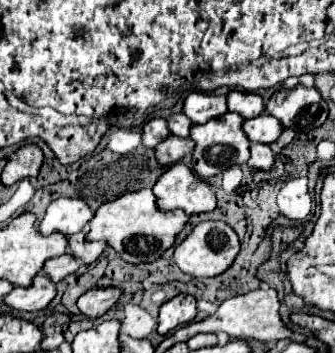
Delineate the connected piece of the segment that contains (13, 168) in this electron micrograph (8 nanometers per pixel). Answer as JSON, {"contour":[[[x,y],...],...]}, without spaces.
{"contour":[[[25,144],[9,156],[7,166],[3,168],[3,184],[11,186],[23,178],[33,178],[43,166],[43,150],[37,144]]]}

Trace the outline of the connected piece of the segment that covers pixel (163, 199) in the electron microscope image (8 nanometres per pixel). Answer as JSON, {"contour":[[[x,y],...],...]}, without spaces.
{"contour":[[[183,162],[173,164],[153,186],[157,210],[171,212],[181,208],[185,214],[209,212],[215,208],[215,192],[207,182],[197,178]]]}

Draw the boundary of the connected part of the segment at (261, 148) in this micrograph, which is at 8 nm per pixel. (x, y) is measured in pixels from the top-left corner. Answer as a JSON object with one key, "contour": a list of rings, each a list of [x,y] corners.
{"contour":[[[251,144],[251,158],[247,162],[249,168],[253,170],[269,170],[273,166],[275,154],[267,144]]]}

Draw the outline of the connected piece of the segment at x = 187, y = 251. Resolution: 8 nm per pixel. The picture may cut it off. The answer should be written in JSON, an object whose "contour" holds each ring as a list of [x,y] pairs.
{"contour":[[[207,220],[207,222],[199,222],[187,234],[187,238],[175,248],[173,262],[181,268],[181,272],[195,276],[195,278],[205,278],[205,276],[217,276],[217,274],[225,272],[233,264],[237,252],[239,252],[237,234],[225,222]]]}

